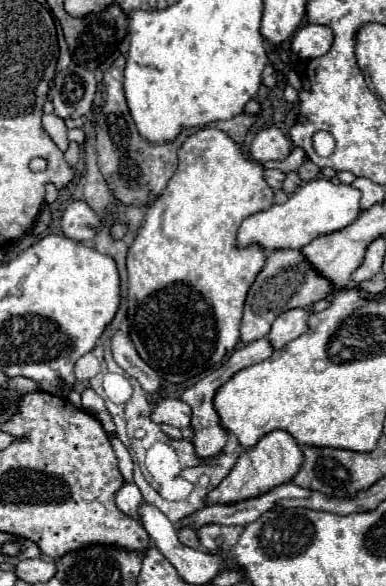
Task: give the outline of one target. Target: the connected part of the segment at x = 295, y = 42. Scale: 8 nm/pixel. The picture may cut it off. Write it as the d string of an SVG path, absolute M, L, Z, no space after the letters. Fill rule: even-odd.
M306 24L292 38L292 52L300 60L312 60L324 56L334 42L334 34L328 26Z

